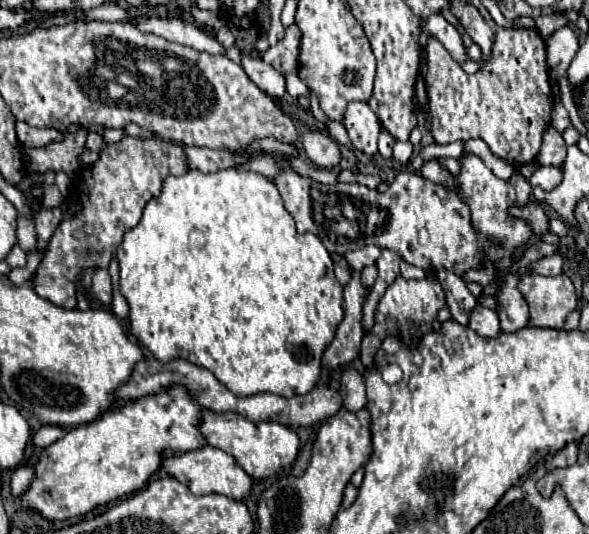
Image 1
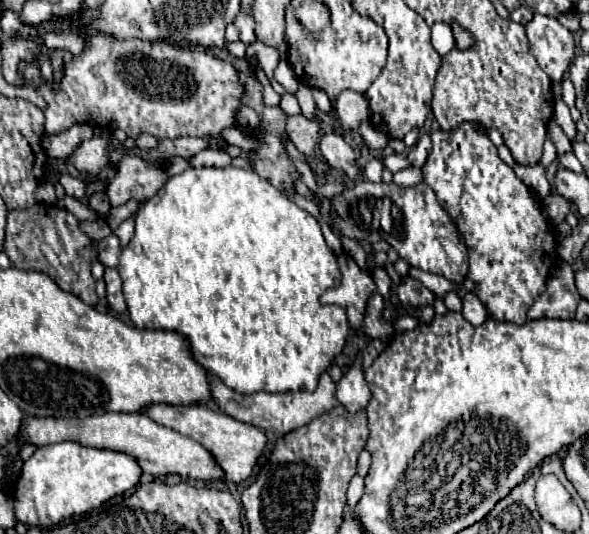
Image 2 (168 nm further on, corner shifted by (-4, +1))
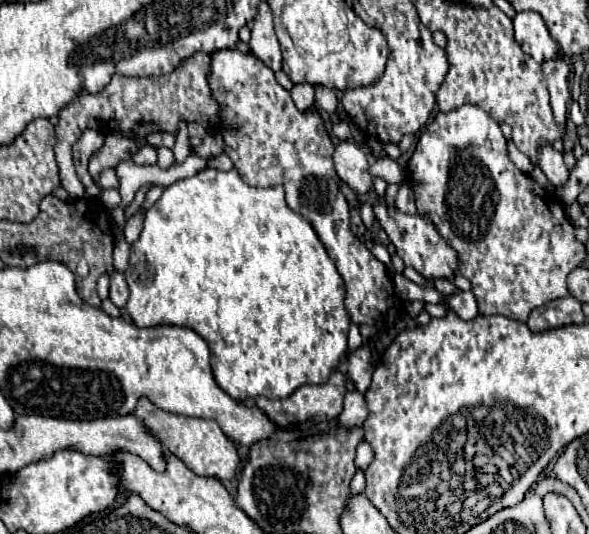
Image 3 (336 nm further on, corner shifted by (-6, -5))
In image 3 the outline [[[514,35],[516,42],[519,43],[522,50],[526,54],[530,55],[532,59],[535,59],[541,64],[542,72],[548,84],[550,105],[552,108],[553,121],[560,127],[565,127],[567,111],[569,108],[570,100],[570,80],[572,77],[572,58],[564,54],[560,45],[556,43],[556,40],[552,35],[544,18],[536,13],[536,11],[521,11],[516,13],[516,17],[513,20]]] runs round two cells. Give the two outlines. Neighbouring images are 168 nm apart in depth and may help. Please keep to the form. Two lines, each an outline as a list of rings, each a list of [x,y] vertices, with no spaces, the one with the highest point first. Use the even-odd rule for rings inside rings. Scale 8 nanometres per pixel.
[[[521,11],[513,20],[516,42],[522,50],[539,64],[556,60],[572,63],[572,58],[564,54],[552,35],[544,18],[536,11]]]
[[[556,60],[541,64],[542,72],[548,84],[553,121],[565,127],[570,100],[570,80],[572,65]]]

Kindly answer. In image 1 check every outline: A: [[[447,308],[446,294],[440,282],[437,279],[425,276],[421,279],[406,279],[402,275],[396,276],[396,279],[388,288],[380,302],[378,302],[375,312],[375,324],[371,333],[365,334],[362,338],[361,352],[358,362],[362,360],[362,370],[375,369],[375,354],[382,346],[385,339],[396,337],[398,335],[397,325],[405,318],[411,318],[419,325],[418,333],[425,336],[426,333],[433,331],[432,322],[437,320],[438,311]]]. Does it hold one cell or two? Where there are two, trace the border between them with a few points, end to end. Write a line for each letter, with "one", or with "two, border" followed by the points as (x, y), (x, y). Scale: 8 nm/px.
A: one

